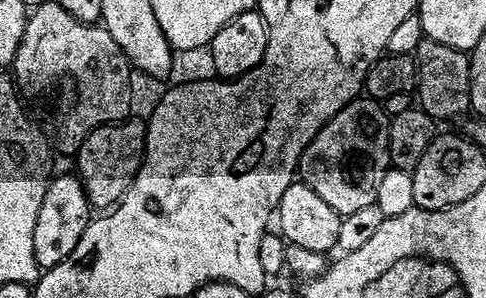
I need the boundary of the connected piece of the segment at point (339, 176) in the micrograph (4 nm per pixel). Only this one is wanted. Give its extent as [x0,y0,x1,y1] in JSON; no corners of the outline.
[298,99,389,217]

